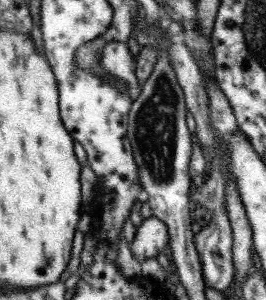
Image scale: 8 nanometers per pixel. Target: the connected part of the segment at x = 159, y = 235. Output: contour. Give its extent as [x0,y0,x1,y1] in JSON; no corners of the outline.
[131,216,170,264]

